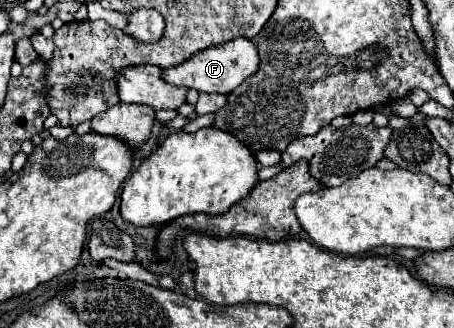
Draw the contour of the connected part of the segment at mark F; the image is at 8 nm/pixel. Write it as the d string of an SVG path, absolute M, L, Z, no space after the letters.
M234 38L230 42L222 42L222 44L196 52L192 58L184 60L180 66L162 68L162 80L174 86L194 88L198 92L230 94L230 90L234 90L234 86L238 86L242 80L252 76L254 70L258 70L258 66L260 66L260 58L258 58L256 46L248 38Z

